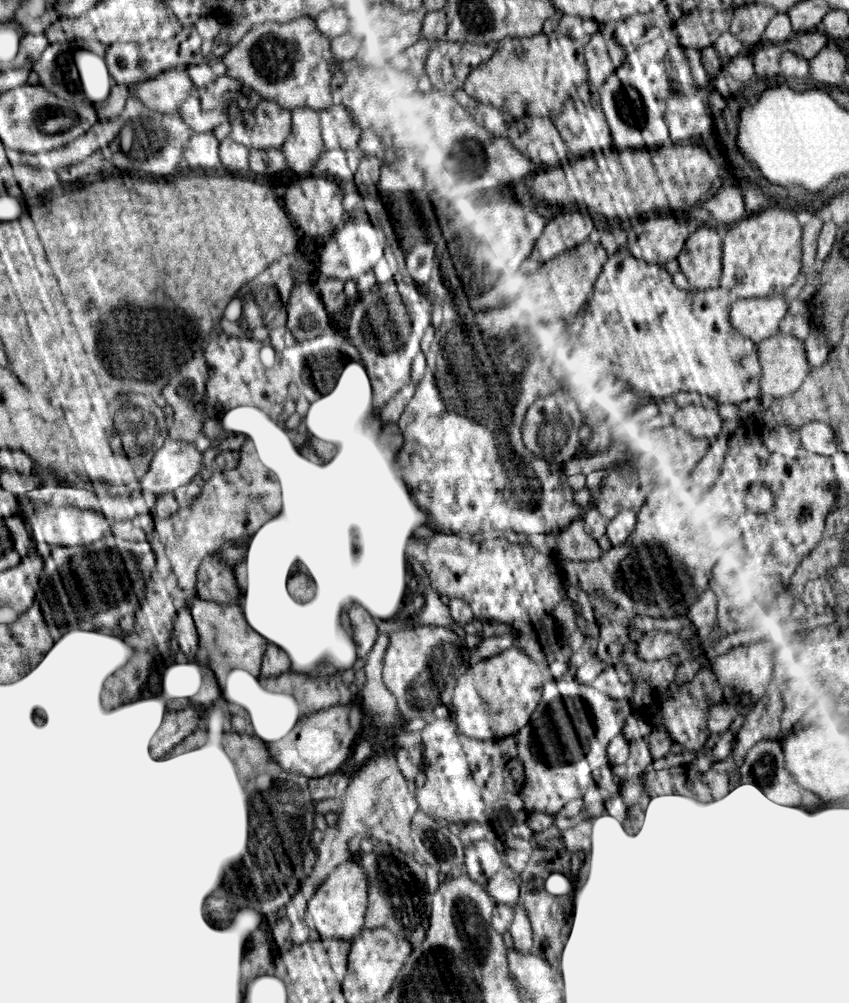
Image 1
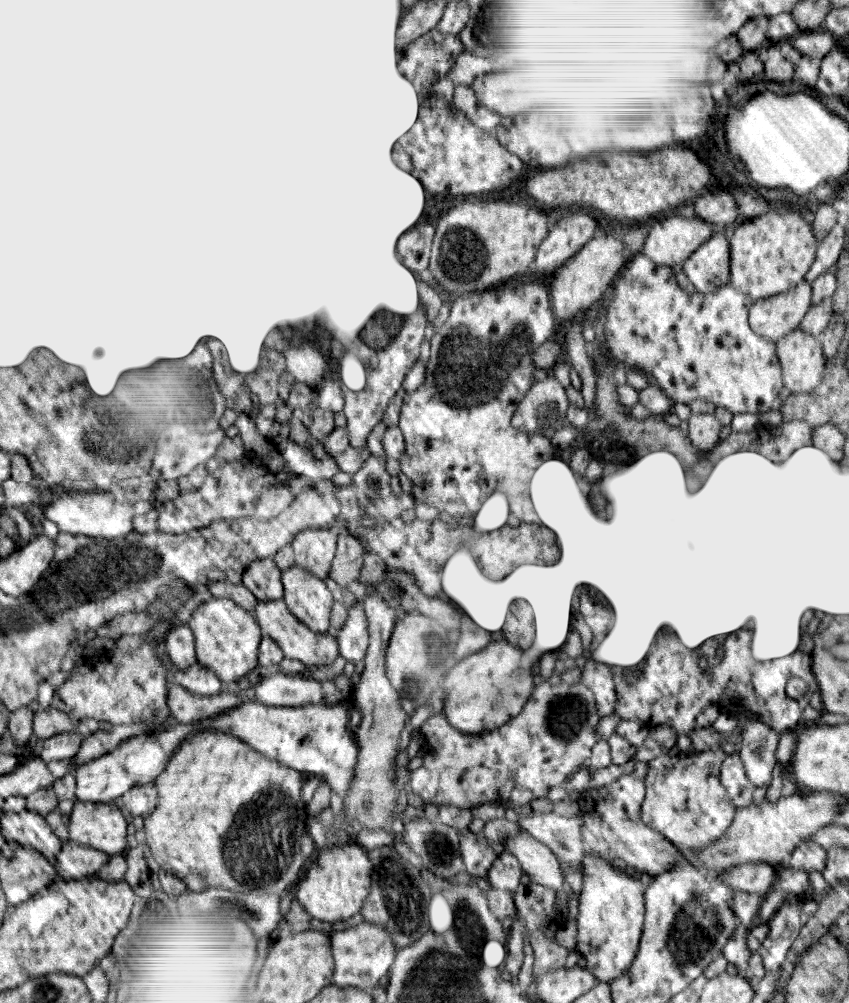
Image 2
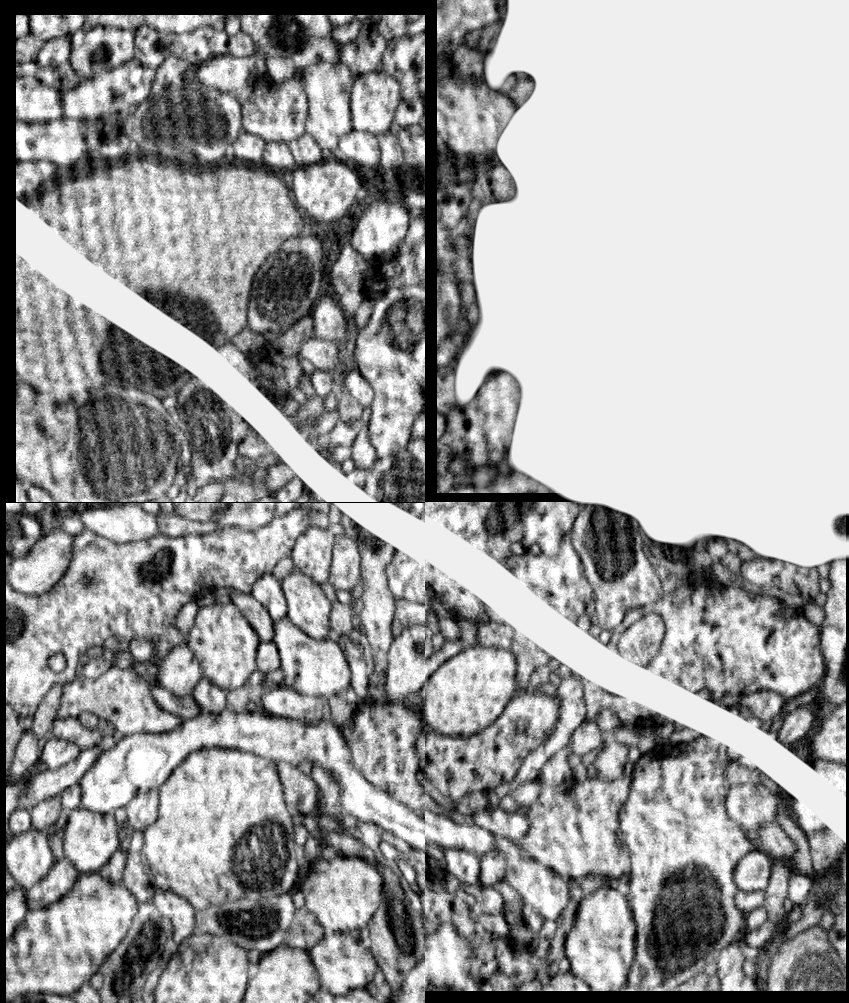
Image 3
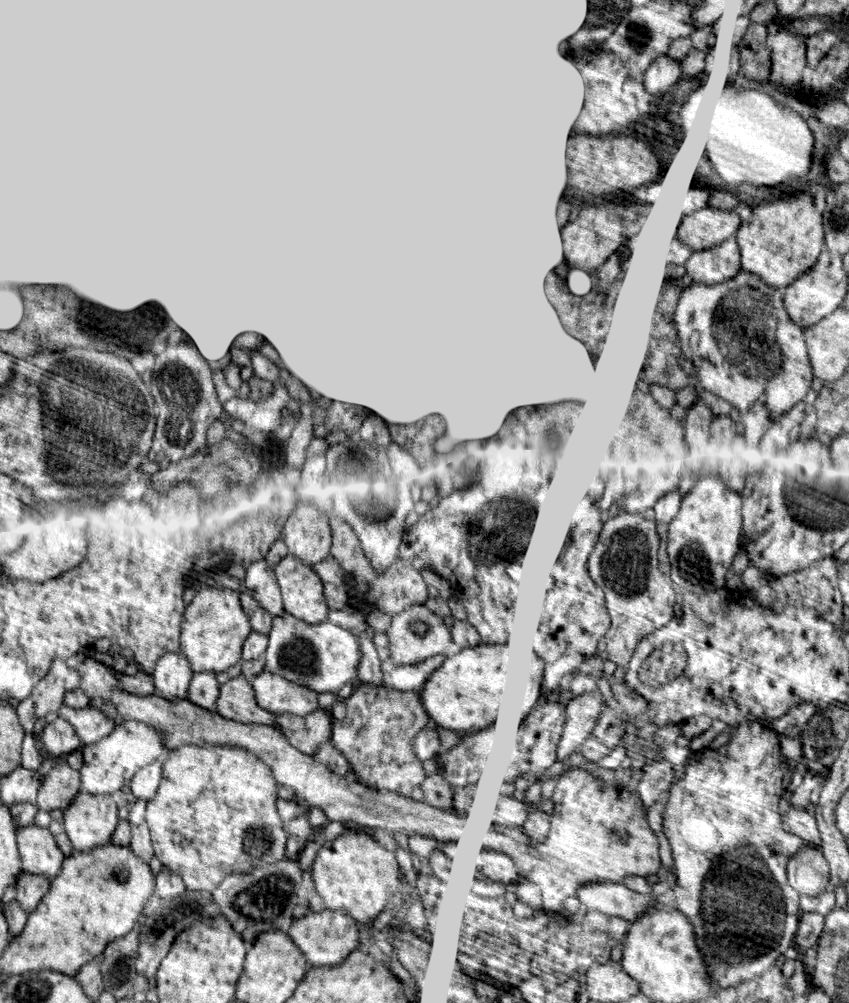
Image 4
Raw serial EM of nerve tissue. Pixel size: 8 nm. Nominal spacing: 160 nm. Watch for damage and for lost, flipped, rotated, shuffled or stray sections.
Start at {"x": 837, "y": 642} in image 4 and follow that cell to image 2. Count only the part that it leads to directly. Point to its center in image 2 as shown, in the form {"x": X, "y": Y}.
{"x": 749, "y": 672}

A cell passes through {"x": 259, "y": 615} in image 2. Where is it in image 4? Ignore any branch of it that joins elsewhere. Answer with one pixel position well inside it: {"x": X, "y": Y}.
{"x": 322, "y": 657}

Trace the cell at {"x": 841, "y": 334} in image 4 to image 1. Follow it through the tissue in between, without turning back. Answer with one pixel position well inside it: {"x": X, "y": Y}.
{"x": 784, "y": 363}

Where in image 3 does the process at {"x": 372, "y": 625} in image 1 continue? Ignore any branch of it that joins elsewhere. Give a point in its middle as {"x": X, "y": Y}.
{"x": 356, "y": 647}

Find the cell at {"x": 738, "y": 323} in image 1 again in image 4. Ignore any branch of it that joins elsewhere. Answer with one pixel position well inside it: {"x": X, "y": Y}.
{"x": 818, "y": 294}

